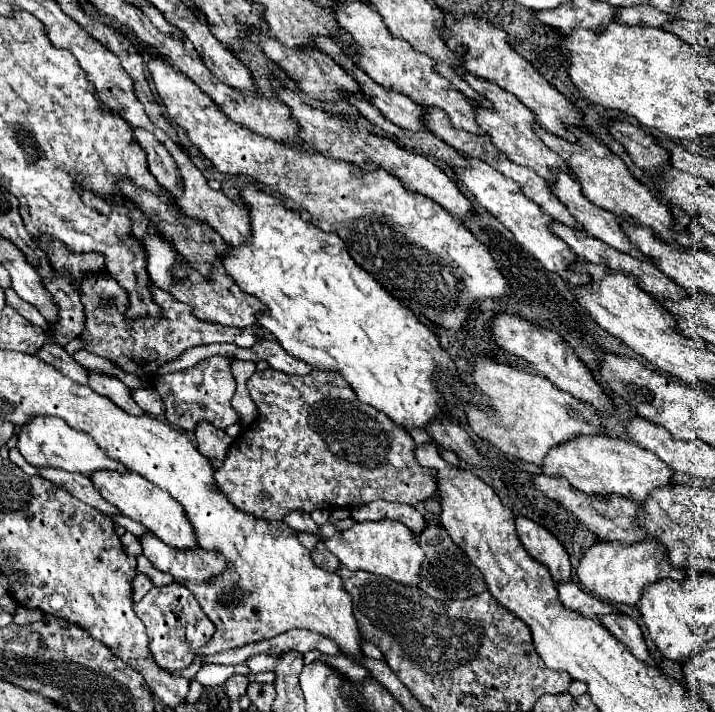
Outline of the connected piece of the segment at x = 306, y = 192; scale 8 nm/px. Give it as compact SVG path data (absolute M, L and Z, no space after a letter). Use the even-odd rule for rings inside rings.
M160 54L150 56L148 70L154 78L154 84L158 84L158 96L166 106L168 118L186 130L190 142L208 160L212 160L218 172L248 174L252 180L272 186L282 196L292 198L298 206L304 206L304 210L312 216L312 224L326 232L338 234L346 242L350 256L418 318L458 330L466 322L472 302L480 302L482 298L500 298L510 292L508 280L500 274L488 248L478 242L440 204L424 198L422 194L410 192L404 188L400 178L388 174L388 170L372 170L368 174L360 174L356 166L348 166L348 162L336 162L336 158L324 158L324 154L312 150L312 146L304 146L302 140L276 142L264 138L262 134L252 134L248 128L236 126L236 122L232 122L220 110L220 106L212 102L212 98L208 98L186 74L180 74L180 70L176 70L172 62Z

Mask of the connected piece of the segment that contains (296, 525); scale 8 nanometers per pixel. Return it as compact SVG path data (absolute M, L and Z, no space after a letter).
M290 512L284 520L288 526L292 526L296 532L308 532L308 526L318 526L310 514L302 514L302 512Z

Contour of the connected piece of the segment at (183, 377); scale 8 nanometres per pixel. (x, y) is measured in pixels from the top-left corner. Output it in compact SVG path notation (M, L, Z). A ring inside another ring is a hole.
M210 356L192 368L162 374L156 378L156 390L166 406L166 420L182 430L194 430L200 420L212 422L216 428L226 428L238 424L238 414L230 406L230 398L236 390L236 380L232 376L232 356Z

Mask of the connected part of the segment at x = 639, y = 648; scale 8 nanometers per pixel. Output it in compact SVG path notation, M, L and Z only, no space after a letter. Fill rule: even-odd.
M608 614L604 618L598 618L598 622L606 630L610 630L610 634L614 634L622 644L626 644L638 660L654 666L654 660L650 658L650 654L646 650L646 642L642 638L642 630L628 614Z

